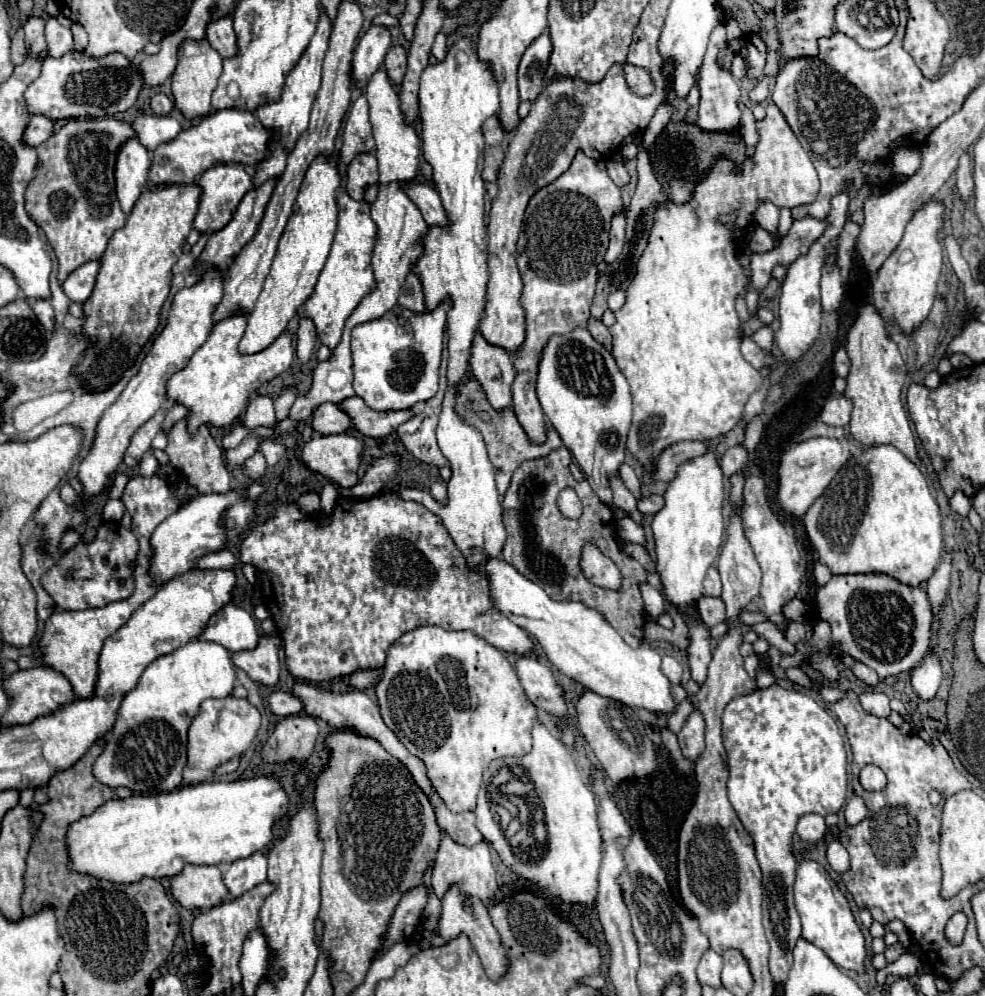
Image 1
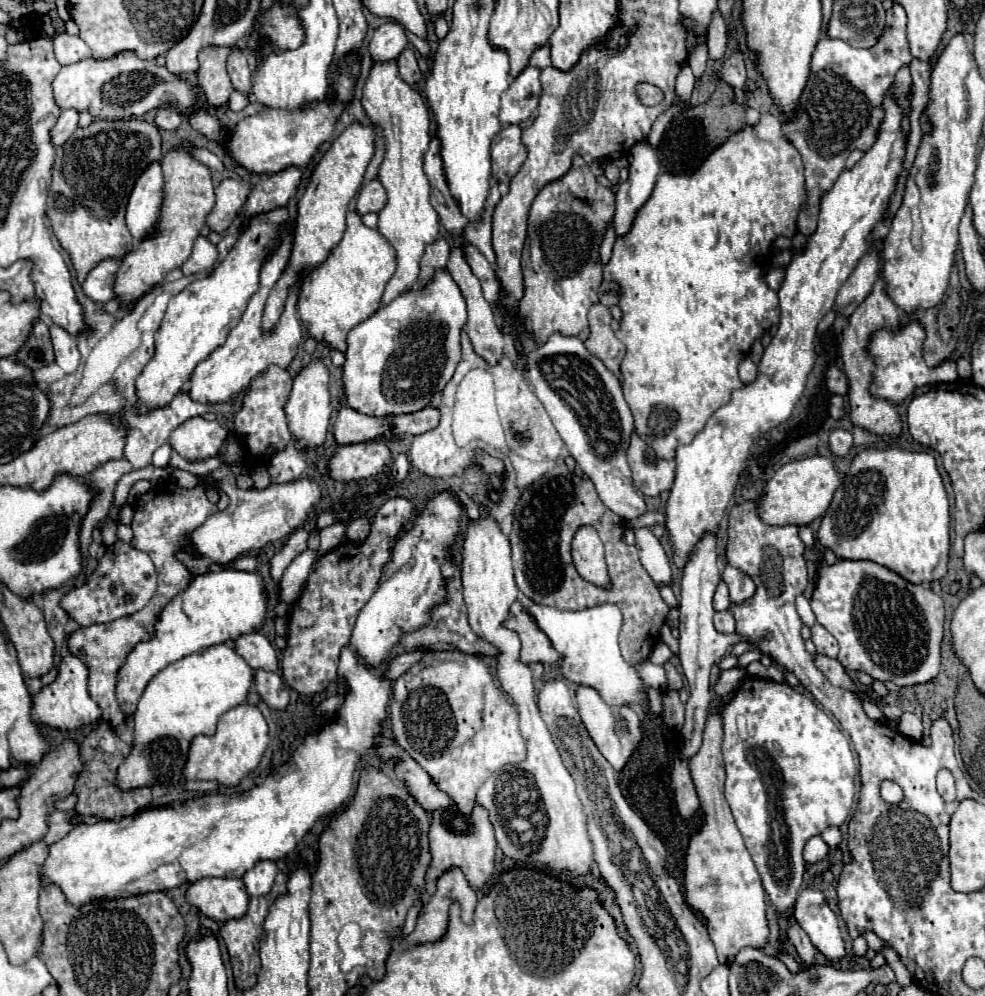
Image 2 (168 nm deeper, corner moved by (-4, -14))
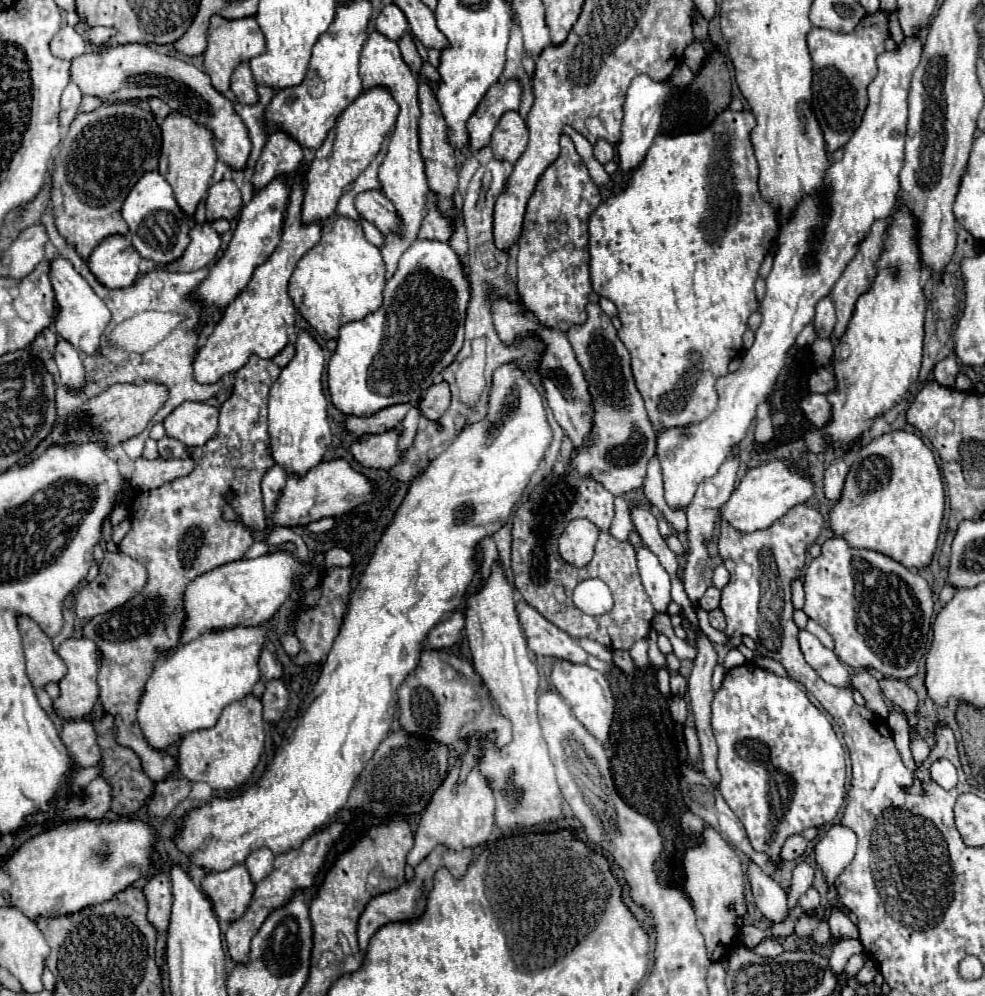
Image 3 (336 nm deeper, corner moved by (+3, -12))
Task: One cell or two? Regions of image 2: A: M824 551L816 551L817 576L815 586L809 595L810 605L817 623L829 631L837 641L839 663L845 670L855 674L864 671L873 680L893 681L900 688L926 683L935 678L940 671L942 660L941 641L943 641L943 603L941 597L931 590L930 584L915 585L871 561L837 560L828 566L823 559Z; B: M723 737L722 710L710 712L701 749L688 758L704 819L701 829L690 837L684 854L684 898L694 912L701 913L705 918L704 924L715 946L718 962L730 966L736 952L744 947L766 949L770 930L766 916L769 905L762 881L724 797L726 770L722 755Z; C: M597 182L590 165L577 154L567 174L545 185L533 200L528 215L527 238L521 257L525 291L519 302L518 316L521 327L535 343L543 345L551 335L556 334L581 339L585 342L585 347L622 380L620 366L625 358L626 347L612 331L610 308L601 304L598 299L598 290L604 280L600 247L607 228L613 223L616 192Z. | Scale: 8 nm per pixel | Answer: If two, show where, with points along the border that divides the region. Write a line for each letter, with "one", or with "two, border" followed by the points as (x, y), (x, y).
A: one
B: one
C: two, border (599, 302), (587, 312), (589, 333), (585, 341)

